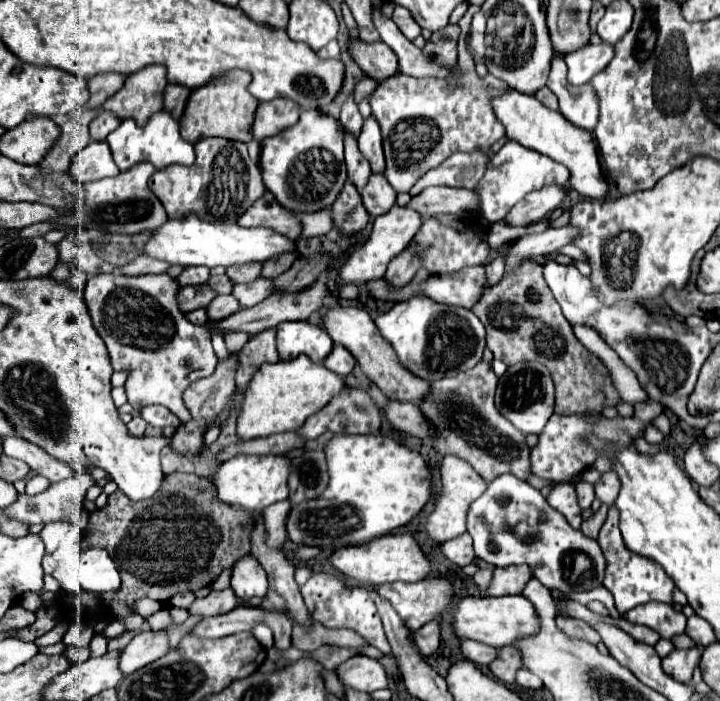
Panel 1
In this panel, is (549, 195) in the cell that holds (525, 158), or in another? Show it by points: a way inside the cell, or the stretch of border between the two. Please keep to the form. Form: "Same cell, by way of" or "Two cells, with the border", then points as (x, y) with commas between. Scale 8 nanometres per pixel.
Two cells, with the border (503, 220), (503, 217), (509, 215), (511, 209), (518, 202), (521, 202), (530, 192), (542, 189), (544, 188), (544, 186), (568, 186)

